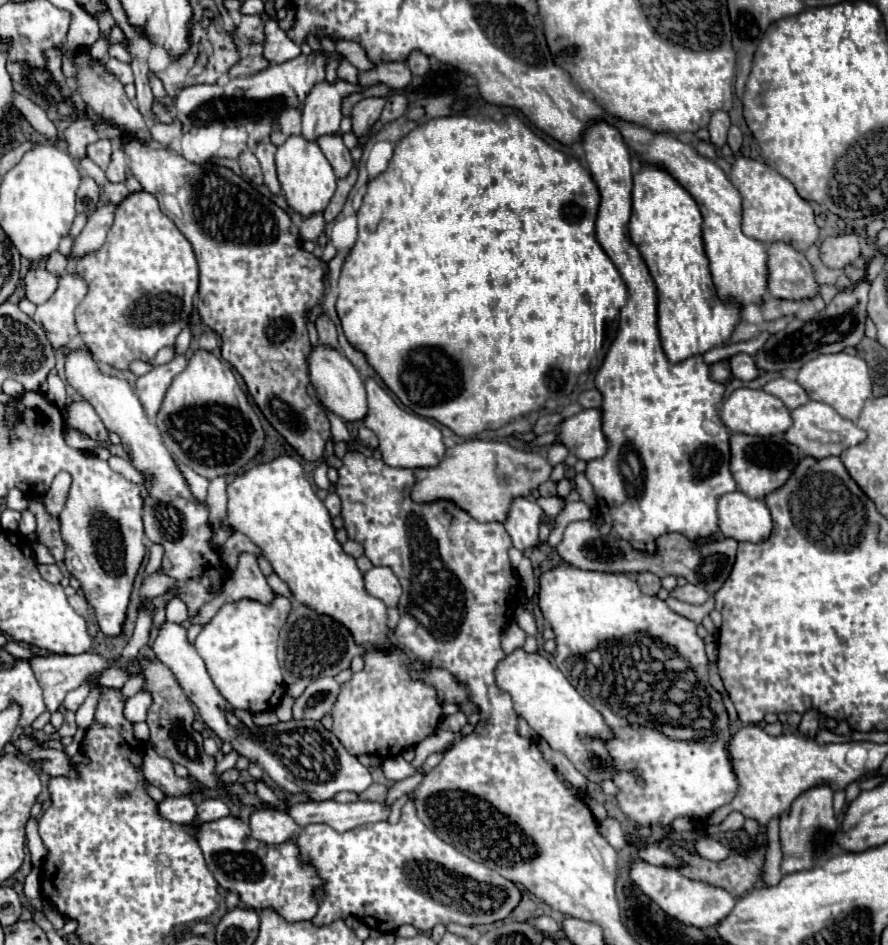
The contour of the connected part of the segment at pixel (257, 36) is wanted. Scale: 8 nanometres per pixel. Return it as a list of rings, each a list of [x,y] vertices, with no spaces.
[[[260,14],[242,16],[240,24],[232,30],[232,38],[234,38],[234,44],[236,44],[238,50],[240,50],[240,46],[244,42],[258,42],[258,44],[262,44],[264,42],[264,22],[262,22]]]

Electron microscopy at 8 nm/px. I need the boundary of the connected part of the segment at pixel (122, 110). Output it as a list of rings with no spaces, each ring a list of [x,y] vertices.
[[[86,48],[78,50],[72,58],[70,58],[76,66],[76,74],[74,74],[74,80],[76,80],[76,88],[78,88],[78,94],[80,98],[84,100],[84,104],[88,104],[92,108],[92,112],[100,118],[100,120],[106,120],[106,122],[112,122],[116,126],[120,126],[124,132],[140,138],[140,140],[150,140],[150,132],[148,132],[148,122],[144,120],[144,116],[140,114],[140,110],[128,100],[128,96],[124,94],[124,84],[106,70],[104,62],[100,60],[94,60],[90,56],[90,52]]]

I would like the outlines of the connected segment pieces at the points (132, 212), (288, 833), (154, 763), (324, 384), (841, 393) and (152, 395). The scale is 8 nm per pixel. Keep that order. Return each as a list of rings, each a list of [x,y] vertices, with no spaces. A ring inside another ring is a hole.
[[[148,192],[128,194],[118,206],[106,242],[100,250],[76,262],[76,274],[88,284],[88,294],[76,308],[76,328],[84,348],[96,362],[128,370],[132,360],[152,360],[160,348],[174,346],[176,336],[186,328],[192,314],[192,300],[198,290],[198,264],[192,246],[172,220],[160,210],[158,200]]]
[[[272,806],[254,810],[250,814],[248,824],[250,824],[252,836],[256,836],[256,840],[266,844],[282,844],[288,838],[292,838],[298,830],[298,824],[288,814],[282,814]]]
[[[148,748],[144,754],[144,776],[150,784],[164,790],[168,796],[188,796],[192,792],[198,792],[196,782],[192,782],[192,778],[178,778],[174,774],[172,762],[158,756],[154,748]]]
[[[318,346],[308,356],[308,370],[310,370],[310,382],[316,388],[316,396],[320,398],[320,402],[328,410],[332,410],[344,422],[364,420],[364,416],[368,414],[368,400],[366,400],[364,380],[358,374],[358,370],[338,350],[332,350],[332,348],[326,348],[326,346]]]
[[[846,352],[816,356],[814,360],[810,360],[808,364],[804,364],[798,370],[796,382],[808,392],[810,400],[818,400],[818,402],[824,402],[824,404],[832,406],[846,420],[856,420],[862,412],[864,402],[872,394],[872,380],[870,380],[866,362],[862,358],[850,356]]]
[[[176,356],[172,362],[156,366],[148,374],[144,374],[136,380],[136,394],[142,402],[148,418],[154,418],[158,414],[172,378],[178,372],[182,372],[184,368],[186,368],[186,356]]]

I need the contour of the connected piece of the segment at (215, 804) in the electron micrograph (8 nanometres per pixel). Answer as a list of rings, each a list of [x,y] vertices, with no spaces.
[[[206,798],[198,804],[198,810],[196,810],[200,816],[200,820],[208,822],[208,820],[218,820],[218,818],[224,818],[230,814],[230,808],[220,800],[220,798]]]

